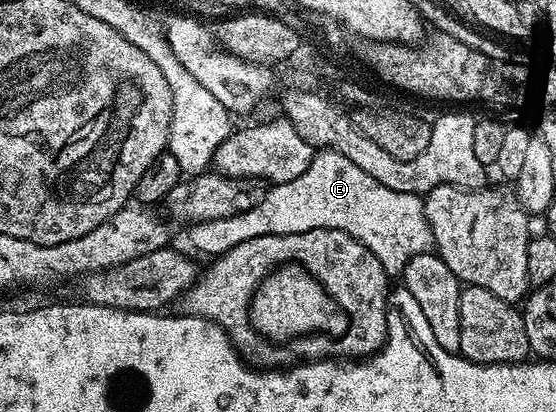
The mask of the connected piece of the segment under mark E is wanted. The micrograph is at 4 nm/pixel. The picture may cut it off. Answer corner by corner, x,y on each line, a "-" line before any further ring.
330,149
314,152
311,163
307,167
307,171
303,171
303,175
299,175
299,179
291,179
291,183
279,183
272,187
266,188
265,197
255,207
251,207
251,211
243,211
243,215
231,215
227,219
211,219
210,221
198,221
190,224
189,229
189,245
190,250
198,249
201,253
210,253
210,258
216,259
221,254
231,251
231,247
235,247
239,243
247,243
249,239
259,239
269,235
295,235
296,233
306,233
307,231
315,231
316,229
334,229
335,231
343,231
347,235
351,235
359,243
363,243
363,247
367,247
371,251
371,255
375,255
375,259
379,259
379,263
383,263
386,274
390,278
400,278
405,272
407,263
411,259
415,259
415,255
430,252
434,248
433,236
431,235
431,227
425,218
425,202
416,193
404,193
403,191
391,191
391,187
383,187
383,183
378,183
375,179
371,179
371,175
367,175
367,171
355,167
355,163
351,163
351,159
347,159
347,155
339,155

